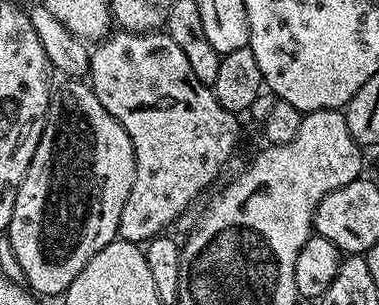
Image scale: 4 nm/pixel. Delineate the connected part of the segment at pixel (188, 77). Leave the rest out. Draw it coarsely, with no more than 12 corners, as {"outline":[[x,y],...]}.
{"outline":[[115,31],[89,84],[125,127],[118,240],[146,243],[214,183],[240,118],[166,31]]}

